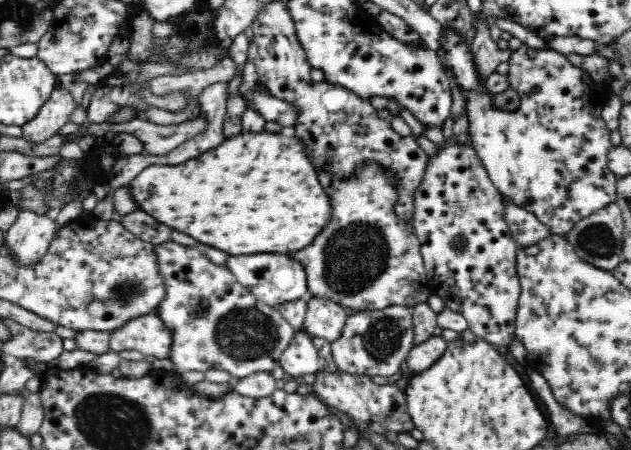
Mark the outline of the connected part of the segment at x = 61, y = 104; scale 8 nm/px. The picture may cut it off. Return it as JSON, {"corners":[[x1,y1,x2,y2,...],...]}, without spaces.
{"corners":[[57,88,50,100,41,106,39,113,35,114,35,118,21,126,22,137,34,144,53,138,70,121,70,114,75,110,75,100,69,91]]}

